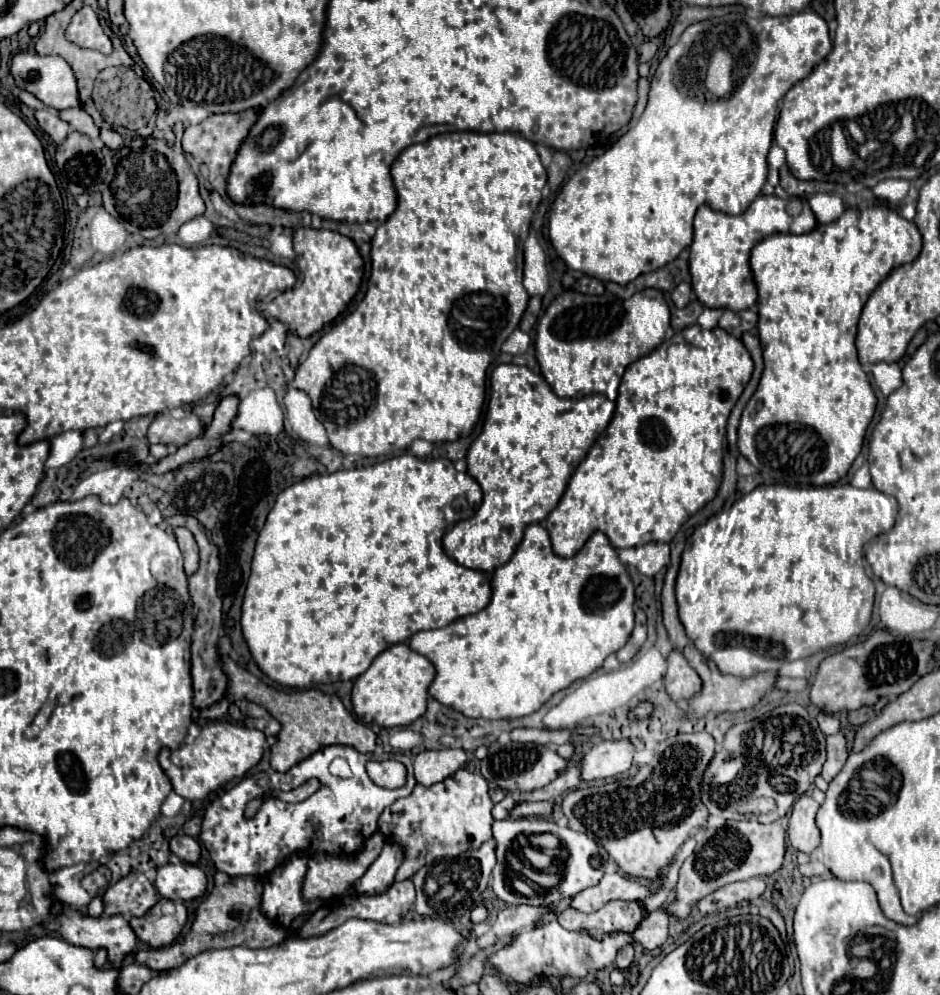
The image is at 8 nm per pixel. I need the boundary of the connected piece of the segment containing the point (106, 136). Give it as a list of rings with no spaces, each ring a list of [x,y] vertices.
[[[100,129],[100,139],[104,141],[104,145],[106,147],[110,147],[110,149],[120,149],[122,147],[122,135],[118,133],[118,131],[114,131],[114,129]]]

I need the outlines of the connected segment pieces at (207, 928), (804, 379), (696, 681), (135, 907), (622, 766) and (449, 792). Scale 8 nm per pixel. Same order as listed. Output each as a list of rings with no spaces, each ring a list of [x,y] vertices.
[[[226,873],[214,875],[214,887],[210,895],[198,905],[196,917],[190,925],[190,933],[182,937],[182,941],[172,943],[170,947],[160,949],[140,949],[134,953],[136,963],[146,965],[152,971],[166,971],[180,967],[186,961],[186,955],[198,955],[206,949],[228,949],[236,945],[246,945],[252,949],[266,949],[274,947],[284,941],[286,929],[276,927],[272,921],[264,917],[260,911],[260,897],[262,897],[262,883],[252,875],[244,877],[228,877]]]
[[[874,205],[866,209],[846,209],[840,219],[828,223],[828,225],[816,225],[814,231],[804,233],[804,235],[794,235],[794,233],[776,233],[766,239],[762,239],[750,255],[750,269],[758,287],[758,337],[762,345],[762,357],[764,357],[764,373],[758,383],[758,389],[746,403],[742,411],[742,419],[738,425],[738,451],[768,479],[780,485],[790,485],[790,487],[820,487],[820,485],[830,485],[840,481],[846,473],[852,461],[858,457],[864,435],[868,429],[868,423],[872,421],[872,415],[876,411],[876,395],[868,383],[866,373],[862,371],[862,365],[856,355],[856,325],[858,317],[862,313],[862,307],[870,293],[886,279],[886,275],[904,263],[910,263],[918,257],[922,249],[922,235],[914,221],[906,221],[902,215],[892,211],[888,205]]]
[[[676,649],[668,655],[668,673],[664,677],[664,683],[666,683],[666,693],[674,703],[684,703],[702,689],[702,679],[688,665],[684,655]]]
[[[130,873],[122,877],[118,883],[108,885],[102,895],[104,915],[126,915],[142,917],[156,901],[154,885],[144,877],[144,873]]]
[[[612,739],[596,743],[582,759],[582,779],[616,777],[632,767],[634,745],[630,739]]]
[[[460,769],[454,777],[430,787],[416,785],[408,797],[386,807],[380,815],[378,831],[386,841],[404,845],[406,851],[396,881],[410,879],[424,863],[430,863],[436,857],[456,857],[468,849],[478,849],[484,841],[492,839],[492,807],[494,803],[490,801],[486,779],[466,769]]]

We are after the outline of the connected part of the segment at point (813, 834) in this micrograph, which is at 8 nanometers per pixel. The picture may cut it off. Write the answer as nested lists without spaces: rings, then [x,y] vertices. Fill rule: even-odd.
[[[804,793],[792,807],[790,823],[788,823],[788,841],[794,849],[810,853],[814,847],[820,845],[820,829],[816,825],[816,811],[818,803]]]

